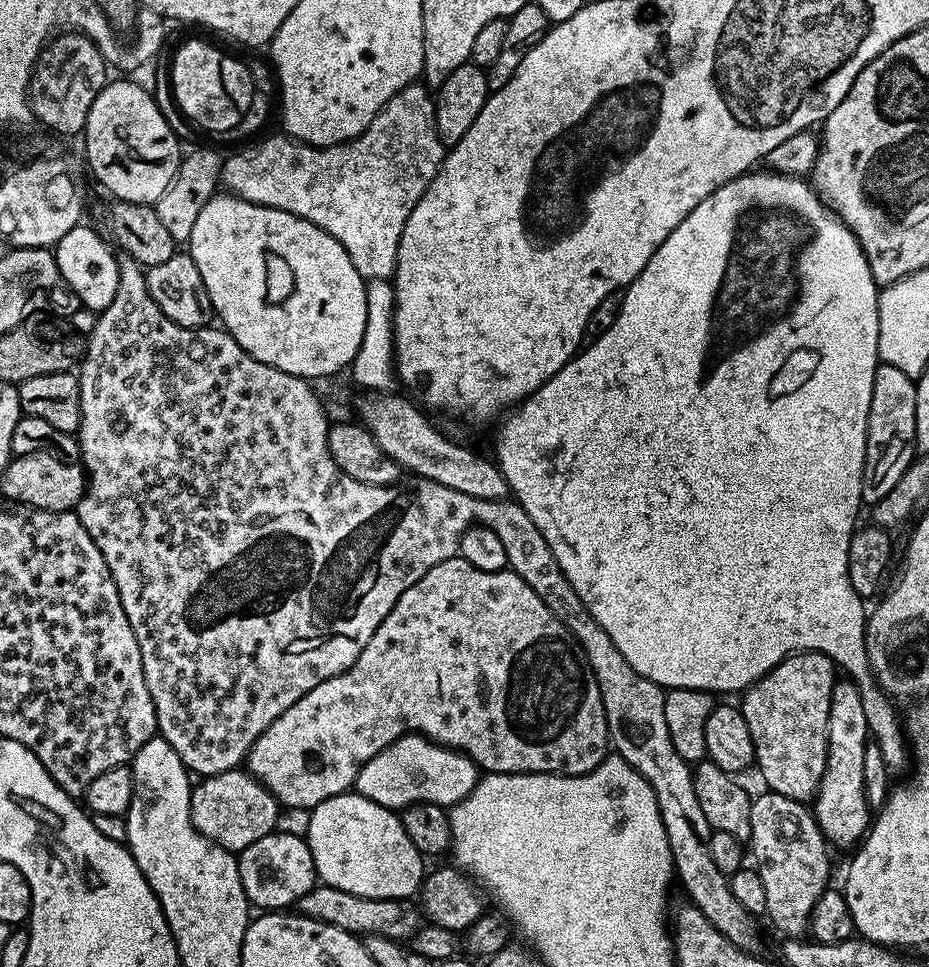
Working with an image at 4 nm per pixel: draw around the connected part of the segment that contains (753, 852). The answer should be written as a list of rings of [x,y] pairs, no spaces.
[[[767,790],[761,791],[761,796],[758,795],[753,799],[750,806],[750,830],[752,831],[752,839],[750,841],[750,856],[754,861],[754,867],[759,872],[762,878],[762,887],[766,890],[766,916],[767,919],[772,919],[772,924],[780,932],[785,932],[783,935],[788,938],[800,938],[809,931],[810,921],[812,919],[812,911],[814,906],[818,902],[818,898],[822,895],[825,888],[829,887],[830,880],[828,880],[828,851],[830,851],[830,845],[825,840],[823,834],[820,833],[820,827],[816,821],[813,809],[809,807],[807,803],[795,800],[794,798],[786,798],[782,794],[777,792],[769,792]]]

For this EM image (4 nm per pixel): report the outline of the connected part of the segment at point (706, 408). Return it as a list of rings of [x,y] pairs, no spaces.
[[[771,170],[760,171],[746,172],[743,176],[726,182],[718,190],[714,190],[714,194],[710,194],[710,198],[702,198],[702,202],[698,202],[698,206],[694,206],[694,210],[690,210],[690,214],[686,214],[686,218],[682,222],[678,222],[678,226],[672,231],[670,238],[666,238],[666,242],[662,242],[662,246],[658,246],[658,250],[650,258],[650,262],[646,262],[642,274],[638,274],[638,278],[634,278],[634,282],[623,289],[620,313],[614,322],[614,326],[610,326],[610,330],[606,330],[606,334],[595,337],[591,341],[592,345],[589,343],[587,347],[577,352],[564,369],[551,376],[533,396],[523,401],[507,417],[509,420],[501,426],[500,433],[496,436],[494,459],[506,478],[511,495],[516,503],[522,506],[522,510],[526,510],[526,514],[530,514],[534,526],[538,526],[538,530],[542,530],[542,538],[546,538],[550,550],[554,550],[554,558],[558,558],[558,566],[562,566],[562,574],[566,574],[566,579],[569,580],[570,586],[574,586],[578,598],[582,598],[582,602],[586,602],[586,610],[590,610],[590,614],[594,614],[598,626],[602,626],[602,630],[606,630],[606,634],[610,634],[614,646],[618,646],[618,650],[622,650],[622,658],[626,658],[626,662],[630,662],[630,666],[634,666],[634,670],[638,670],[638,674],[650,678],[650,682],[660,685],[665,690],[669,688],[689,688],[690,690],[702,690],[713,694],[719,694],[719,692],[737,692],[737,694],[740,694],[795,652],[821,652],[838,666],[841,673],[847,674],[858,686],[858,690],[862,694],[862,702],[866,706],[866,726],[871,739],[878,742],[889,773],[896,774],[907,766],[908,760],[910,764],[910,745],[906,739],[905,731],[902,729],[901,713],[900,716],[896,713],[897,705],[880,689],[880,683],[876,681],[876,675],[872,673],[870,658],[866,650],[866,634],[864,633],[866,627],[865,601],[856,593],[854,586],[850,586],[850,574],[848,573],[850,542],[852,541],[852,533],[858,527],[856,515],[859,514],[860,508],[862,509],[861,494],[864,459],[866,458],[866,430],[870,418],[870,398],[874,394],[874,374],[880,360],[878,354],[878,302],[880,301],[880,294],[878,286],[870,274],[870,266],[866,262],[866,254],[862,250],[858,238],[854,238],[854,234],[843,224],[839,216],[821,201],[820,195],[816,193],[811,183],[804,178],[780,176],[777,172]]]

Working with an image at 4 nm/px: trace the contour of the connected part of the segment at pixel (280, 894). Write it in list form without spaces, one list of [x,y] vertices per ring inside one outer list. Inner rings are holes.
[[[275,831],[271,836],[258,838],[258,842],[254,842],[254,846],[250,846],[246,851],[239,853],[238,859],[242,886],[244,893],[248,895],[249,905],[256,907],[257,904],[260,910],[284,910],[295,905],[296,901],[302,898],[302,894],[309,892],[318,880],[307,839],[291,836],[288,833]]]

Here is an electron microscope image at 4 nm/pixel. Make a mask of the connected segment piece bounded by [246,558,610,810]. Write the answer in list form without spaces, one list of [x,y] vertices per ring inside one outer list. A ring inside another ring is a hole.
[[[462,559],[447,560],[438,566],[434,566],[386,614],[382,626],[374,630],[374,638],[366,642],[362,654],[354,662],[354,666],[347,668],[342,674],[314,686],[290,710],[286,710],[254,742],[254,746],[248,752],[246,761],[247,771],[252,773],[253,778],[261,780],[274,794],[274,798],[284,808],[302,807],[310,810],[318,806],[318,802],[326,802],[326,798],[334,798],[338,794],[349,791],[355,785],[358,774],[378,750],[390,746],[405,734],[419,734],[435,744],[443,744],[446,748],[452,748],[462,753],[476,763],[476,767],[485,773],[490,772],[537,772],[538,774],[558,774],[559,776],[581,776],[592,772],[604,761],[610,752],[610,737],[608,735],[608,723],[606,722],[606,710],[602,702],[602,694],[598,690],[598,682],[590,670],[590,662],[582,650],[582,646],[570,634],[570,630],[546,607],[546,602],[518,578],[518,574],[511,570],[491,572],[490,570],[478,570],[478,566],[470,566],[470,562]]]

